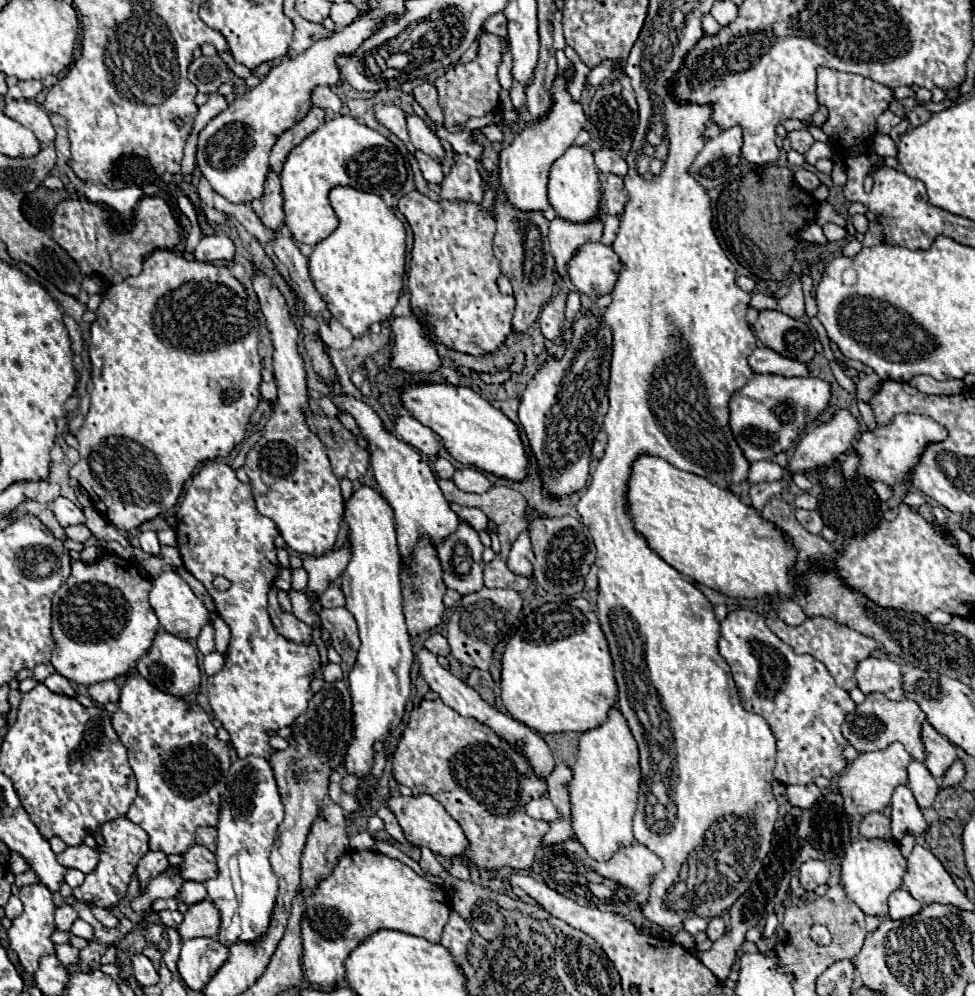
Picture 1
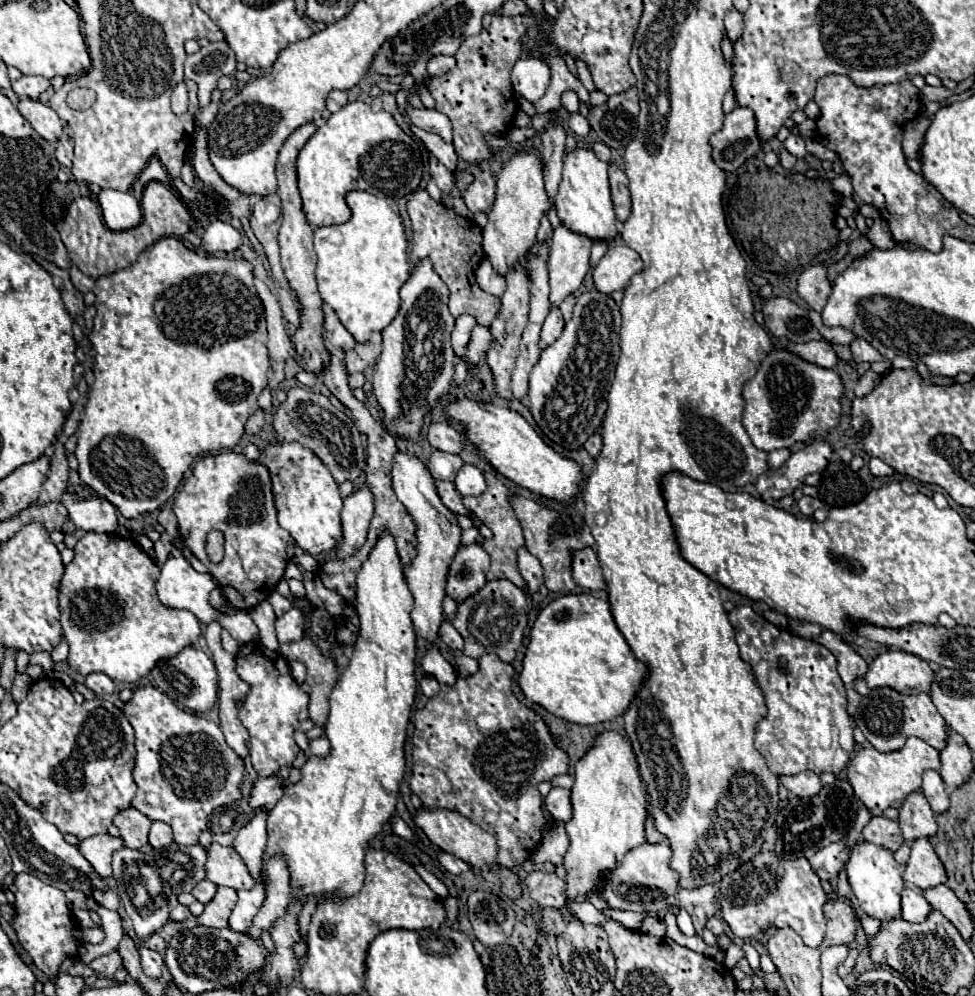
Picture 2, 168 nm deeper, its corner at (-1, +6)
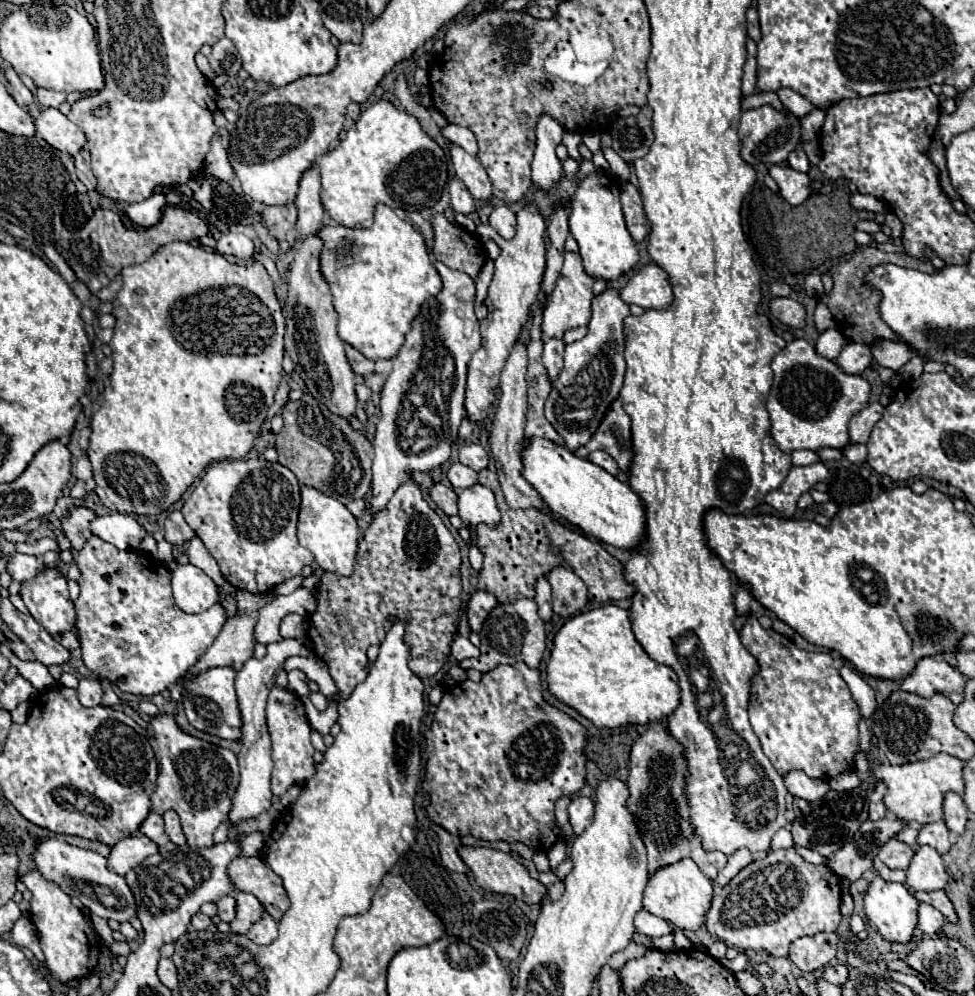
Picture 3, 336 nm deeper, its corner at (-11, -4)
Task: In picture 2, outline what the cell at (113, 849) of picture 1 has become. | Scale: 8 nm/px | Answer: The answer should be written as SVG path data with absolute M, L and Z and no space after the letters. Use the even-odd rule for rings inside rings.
M129 807L129 809L119 811L113 819L113 825L121 833L123 847L141 849L143 845L147 845L147 835L149 835L151 821L143 813L139 813L137 809Z

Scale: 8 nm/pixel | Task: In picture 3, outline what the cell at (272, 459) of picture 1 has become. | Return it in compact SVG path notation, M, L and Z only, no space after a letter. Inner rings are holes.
M301 487L297 535L299 535L299 543L315 555L315 561L323 571L343 575L343 577L349 577L353 573L359 527L357 527L357 519L343 503L339 503L329 495L323 495L321 491L315 491L313 487Z

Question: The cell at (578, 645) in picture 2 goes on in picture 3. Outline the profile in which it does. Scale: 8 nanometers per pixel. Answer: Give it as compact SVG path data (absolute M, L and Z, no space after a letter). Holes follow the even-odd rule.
M601 605L593 611L571 617L555 635L551 659L547 663L547 685L549 693L569 707L577 709L583 717L593 721L597 727L621 727L621 725L651 725L671 715L679 701L679 683L671 667L653 661L641 643L635 639L631 617L627 609L617 605Z

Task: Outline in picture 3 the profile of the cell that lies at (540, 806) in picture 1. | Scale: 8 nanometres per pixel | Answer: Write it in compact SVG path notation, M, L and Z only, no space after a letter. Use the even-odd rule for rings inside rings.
M579 795L579 797L571 799L569 819L571 819L575 835L581 835L593 823L593 815L595 815L595 803L591 797Z

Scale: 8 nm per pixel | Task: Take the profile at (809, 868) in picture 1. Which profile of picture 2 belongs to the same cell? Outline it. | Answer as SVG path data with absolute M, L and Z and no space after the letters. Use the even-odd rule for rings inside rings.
M841 841L837 845L829 845L825 849L819 849L809 859L809 863L811 863L811 867L813 867L813 871L817 873L819 879L829 881L829 879L835 879L837 877L839 869L847 861L847 857L849 857L849 851L845 849L845 843Z

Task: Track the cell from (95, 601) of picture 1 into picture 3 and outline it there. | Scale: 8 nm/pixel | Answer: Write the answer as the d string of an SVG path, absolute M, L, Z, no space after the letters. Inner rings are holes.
M93 535L85 543L85 547L75 553L75 563L81 571L81 593L75 601L75 623L81 633L83 661L91 671L95 671L99 677L107 677L125 693L149 697L175 685L185 677L189 667L197 663L207 647L213 645L227 621L227 613L221 603L215 603L213 607L197 615L181 611L173 601L171 573L165 565L145 553L119 551L117 547L111 547L111 543L105 543L103 539Z

